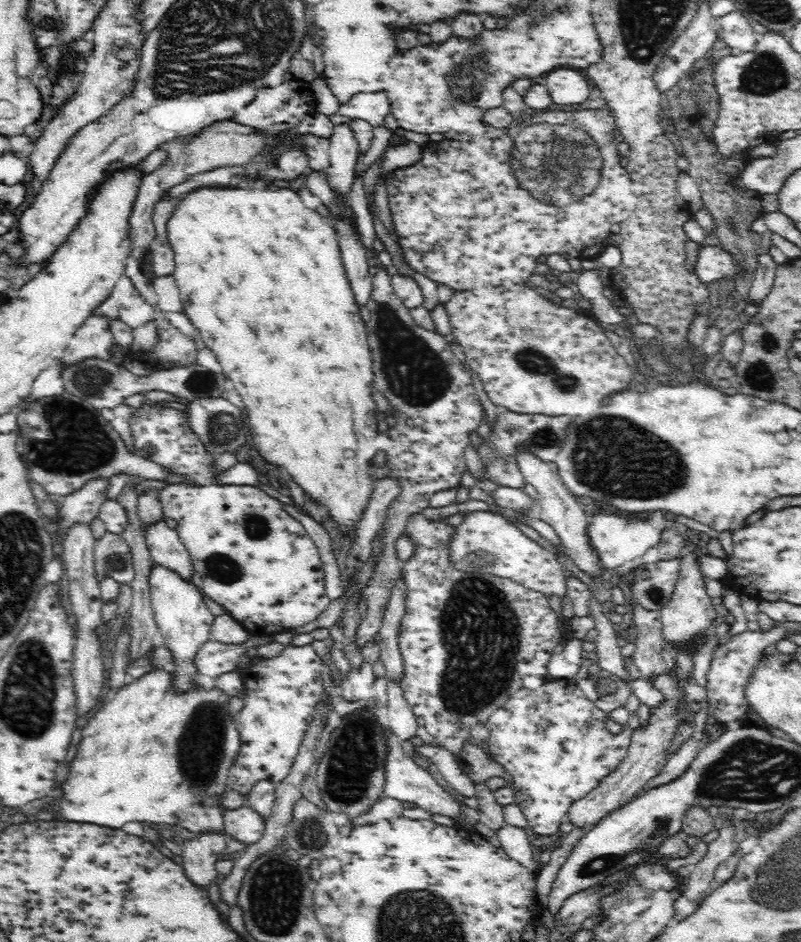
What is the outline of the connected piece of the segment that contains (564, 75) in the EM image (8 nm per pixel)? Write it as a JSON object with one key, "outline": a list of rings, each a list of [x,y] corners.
{"outline":[[[556,69],[535,79],[549,89],[556,104],[581,104],[589,97],[594,84],[580,69]]]}

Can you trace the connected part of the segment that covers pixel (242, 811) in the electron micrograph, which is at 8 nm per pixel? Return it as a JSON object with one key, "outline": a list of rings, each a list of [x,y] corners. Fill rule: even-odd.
{"outline":[[[252,807],[229,810],[223,814],[225,832],[229,838],[246,844],[258,842],[264,835],[266,817],[258,814]]]}

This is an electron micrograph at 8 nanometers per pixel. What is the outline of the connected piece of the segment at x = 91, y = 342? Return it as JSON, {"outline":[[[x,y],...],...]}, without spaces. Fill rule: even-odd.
{"outline":[[[92,315],[70,338],[64,349],[62,365],[70,365],[86,358],[104,358],[116,345],[110,325],[113,319],[105,315]]]}

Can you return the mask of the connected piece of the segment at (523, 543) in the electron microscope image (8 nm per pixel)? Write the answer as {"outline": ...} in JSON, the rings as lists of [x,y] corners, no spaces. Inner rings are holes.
{"outline":[[[468,513],[466,520],[460,526],[456,526],[452,542],[447,544],[447,548],[451,550],[451,561],[458,570],[509,578],[547,597],[552,594],[562,597],[567,595],[566,570],[558,562],[558,555],[545,549],[538,542],[530,540],[522,530],[500,513]]]}

